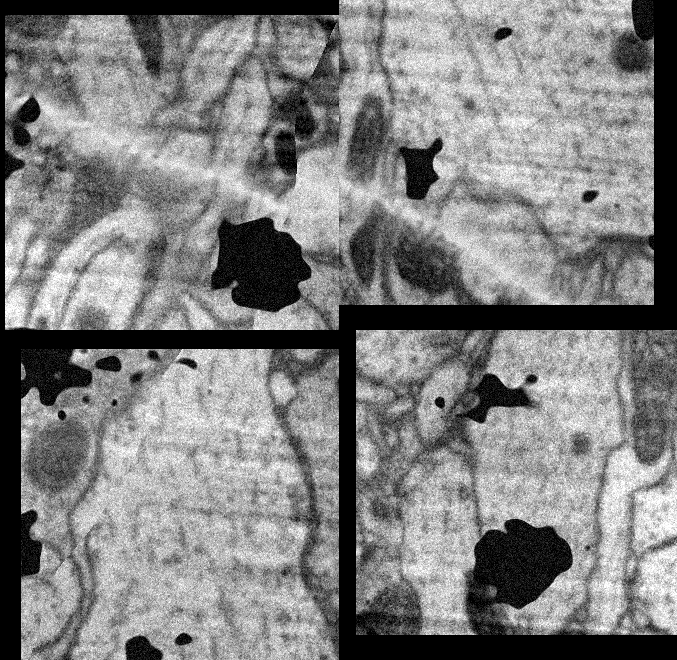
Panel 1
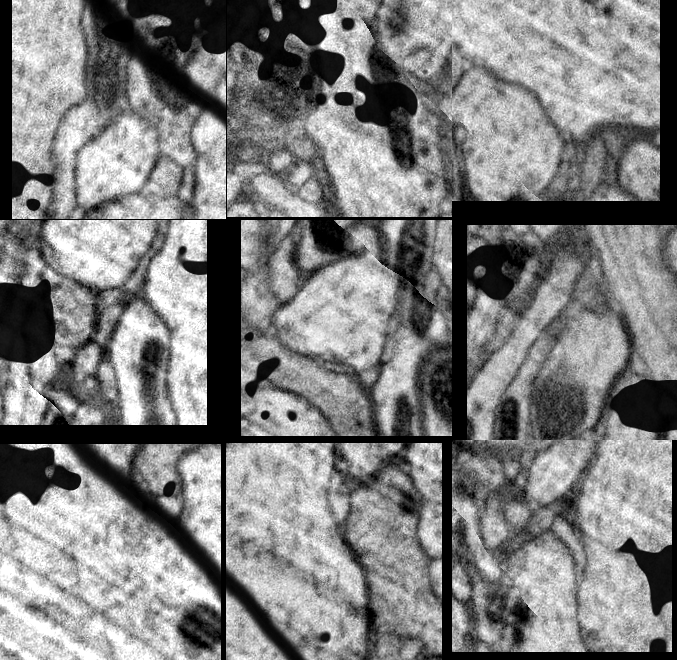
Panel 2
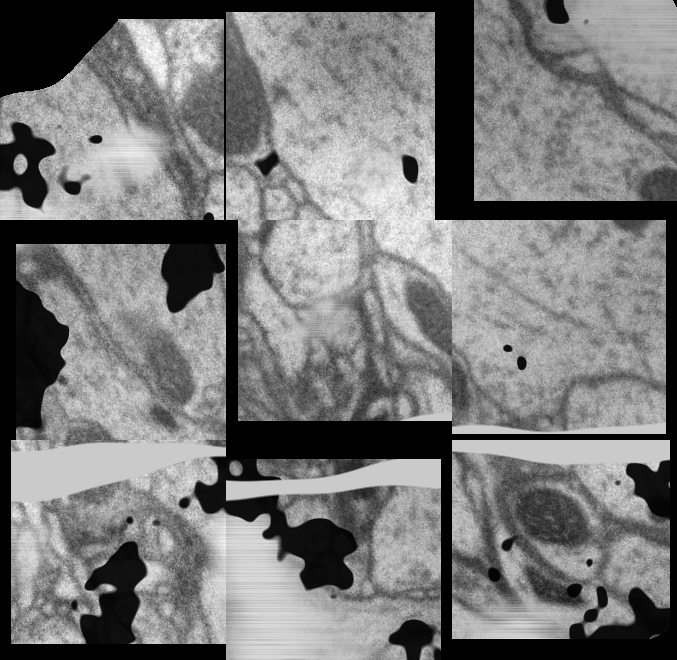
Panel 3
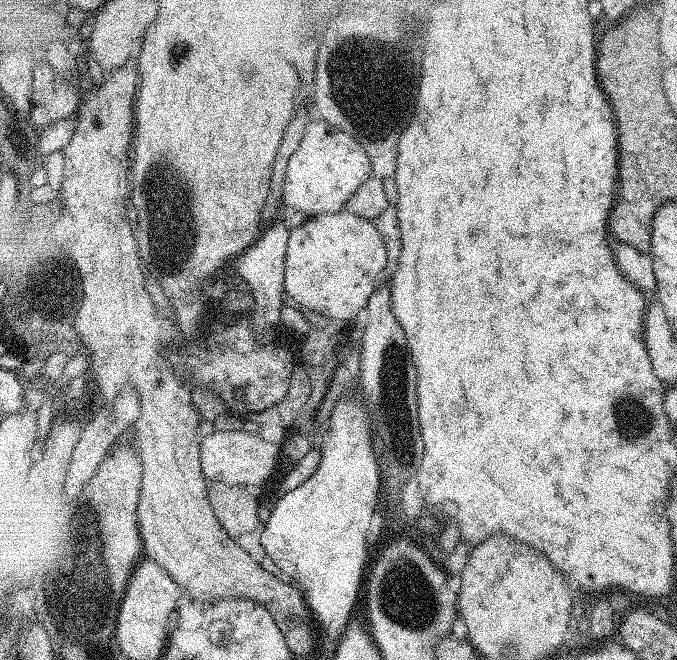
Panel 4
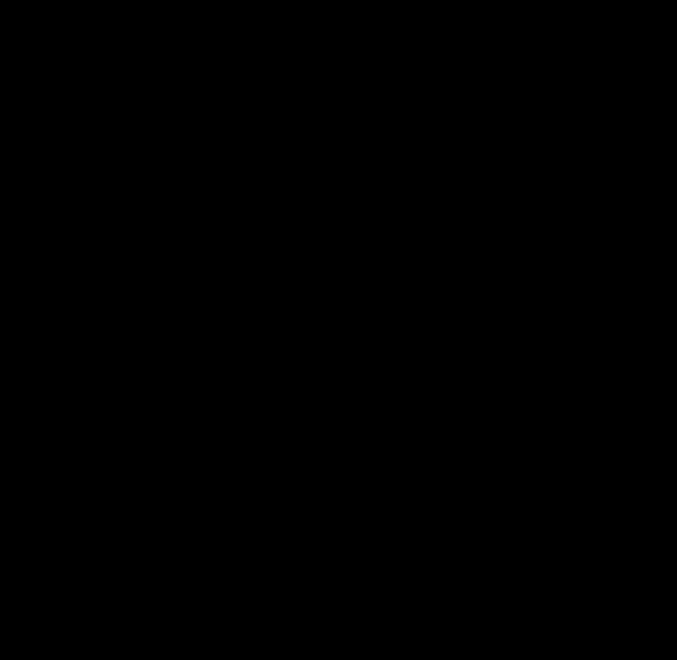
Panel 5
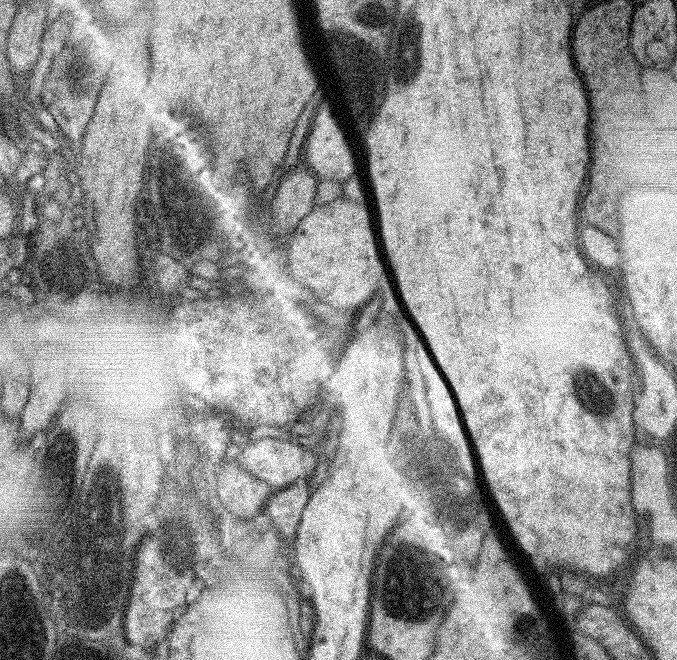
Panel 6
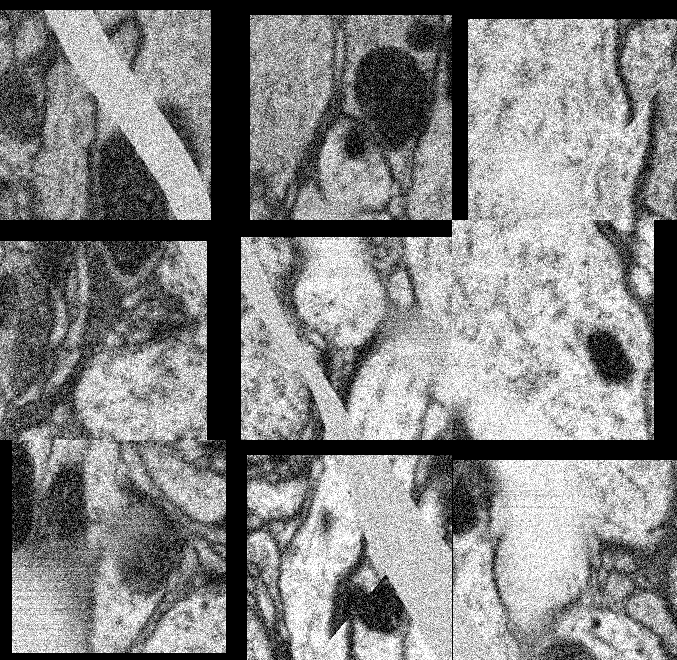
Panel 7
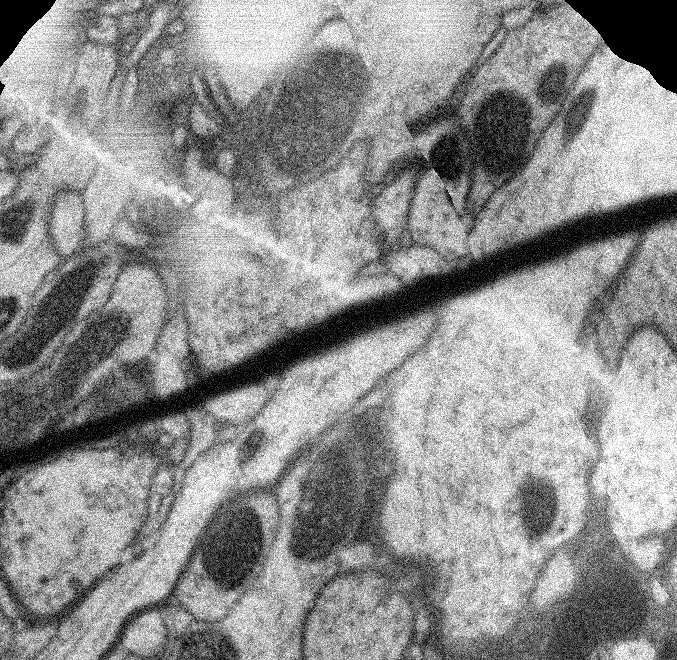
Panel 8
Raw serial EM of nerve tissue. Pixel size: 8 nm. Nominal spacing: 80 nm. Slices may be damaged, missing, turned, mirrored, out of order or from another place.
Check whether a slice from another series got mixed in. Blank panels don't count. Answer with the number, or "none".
none

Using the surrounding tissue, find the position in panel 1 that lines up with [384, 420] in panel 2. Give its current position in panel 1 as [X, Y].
[343, 274]

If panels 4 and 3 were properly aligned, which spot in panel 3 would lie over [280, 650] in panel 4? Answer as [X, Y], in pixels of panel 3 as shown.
[460, 616]

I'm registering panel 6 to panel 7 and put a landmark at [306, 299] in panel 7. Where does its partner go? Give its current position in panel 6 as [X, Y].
[301, 258]

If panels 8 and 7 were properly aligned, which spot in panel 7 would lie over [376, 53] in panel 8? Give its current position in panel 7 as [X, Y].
[254, 88]

